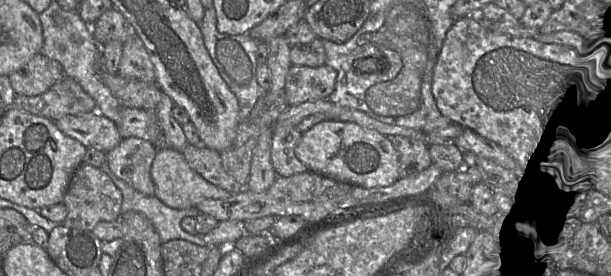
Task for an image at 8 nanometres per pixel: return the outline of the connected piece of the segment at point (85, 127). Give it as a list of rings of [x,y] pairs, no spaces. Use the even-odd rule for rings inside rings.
[[[97,111],[65,116],[55,121],[55,124],[64,134],[87,148],[109,152],[122,140],[117,125]]]

